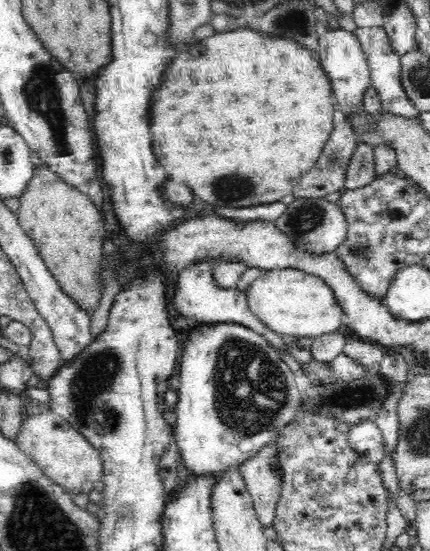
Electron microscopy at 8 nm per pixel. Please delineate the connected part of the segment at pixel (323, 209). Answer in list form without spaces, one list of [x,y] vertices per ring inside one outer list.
[[[321,197],[296,198],[275,223],[280,231],[293,240],[298,251],[315,257],[335,251],[345,241],[348,230],[347,220],[338,203]]]

